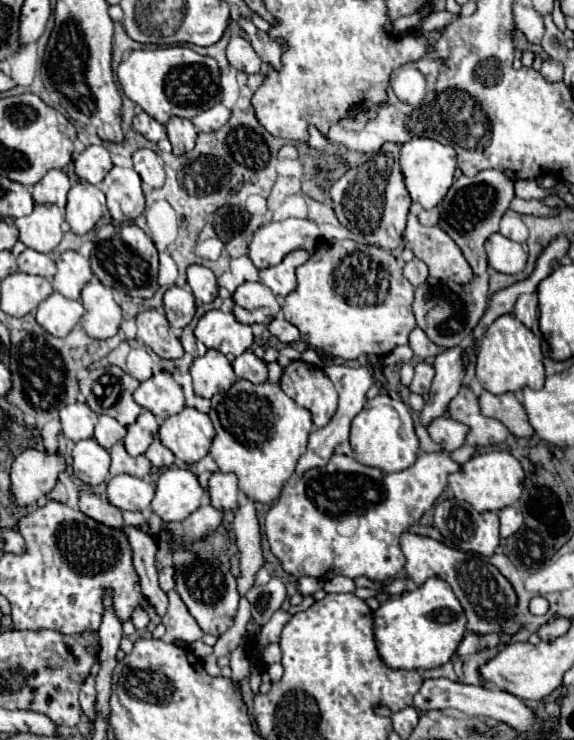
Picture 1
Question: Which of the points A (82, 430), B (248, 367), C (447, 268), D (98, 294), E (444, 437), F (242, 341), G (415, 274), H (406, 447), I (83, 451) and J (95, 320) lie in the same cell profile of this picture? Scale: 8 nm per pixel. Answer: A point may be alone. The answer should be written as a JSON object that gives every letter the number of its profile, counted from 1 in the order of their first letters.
{"A":1,"B":2,"C":3,"D":4,"E":5,"F":6,"G":7,"H":8,"I":9,"J":4}

